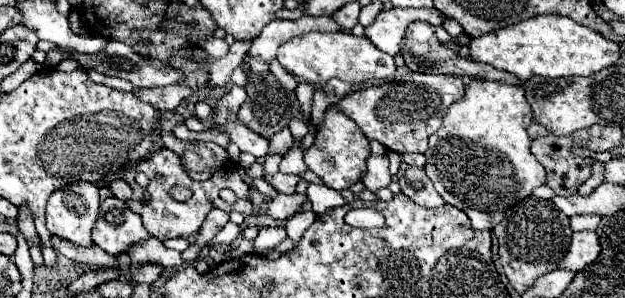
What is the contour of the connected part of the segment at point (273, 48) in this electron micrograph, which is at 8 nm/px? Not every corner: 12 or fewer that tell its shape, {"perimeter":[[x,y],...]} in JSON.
{"perimeter":[[302,16],[272,20],[252,42],[240,68],[250,60],[270,64],[280,44],[312,30],[340,30],[332,18]]}

